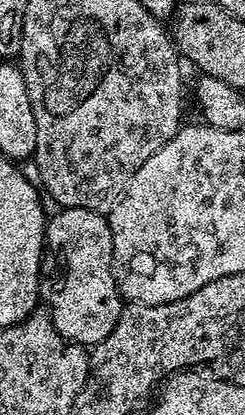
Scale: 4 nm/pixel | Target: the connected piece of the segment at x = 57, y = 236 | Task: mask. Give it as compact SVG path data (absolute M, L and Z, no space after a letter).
M62 207L55 214L46 219L45 238L48 243L55 245L59 253L59 266L63 269L63 279L59 282L59 291L51 298L49 313L57 332L61 332L63 338L84 348L93 348L117 324L119 314L125 305L118 288L115 287L115 277L111 275L111 229L107 226L106 217L100 211L86 210L85 208Z

